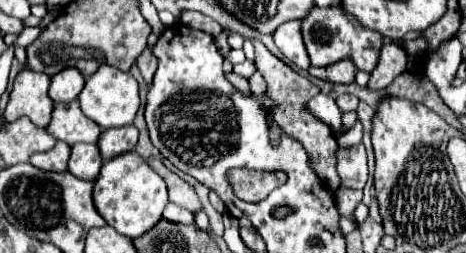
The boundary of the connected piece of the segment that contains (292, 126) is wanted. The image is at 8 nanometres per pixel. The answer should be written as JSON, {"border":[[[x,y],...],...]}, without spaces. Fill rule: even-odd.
{"border":[[[253,39],[253,47],[255,47],[255,67],[257,71],[263,75],[265,83],[267,83],[267,97],[273,99],[277,103],[275,113],[275,121],[283,127],[283,131],[297,139],[303,149],[309,155],[309,163],[313,167],[313,171],[317,173],[317,177],[321,181],[325,181],[325,185],[329,183],[331,189],[339,189],[339,179],[335,173],[335,151],[337,151],[337,137],[331,131],[331,127],[327,127],[321,119],[313,117],[311,111],[307,109],[307,101],[315,95],[319,95],[319,87],[313,85],[309,79],[301,77],[299,73],[295,73],[289,65],[285,65],[279,57],[275,57],[259,39]]]}

